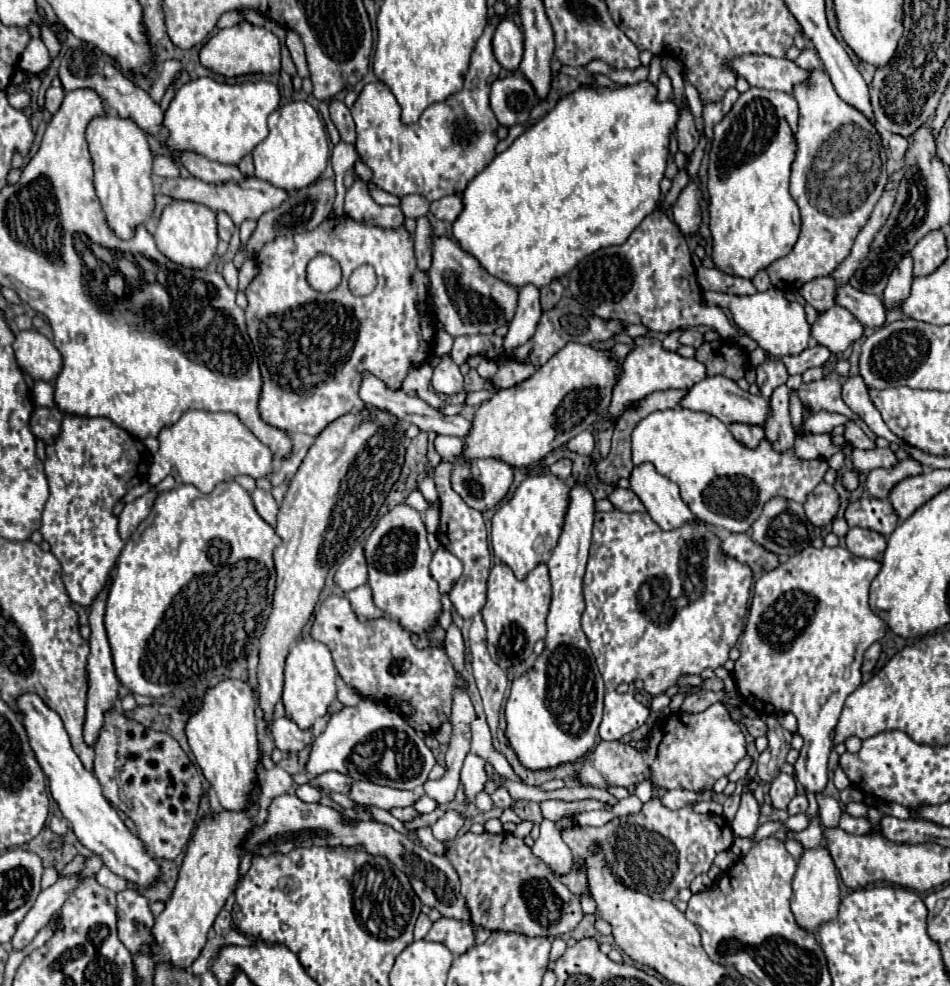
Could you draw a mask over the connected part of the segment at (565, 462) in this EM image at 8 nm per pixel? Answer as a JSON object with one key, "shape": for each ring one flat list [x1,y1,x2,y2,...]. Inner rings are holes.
{"shape":[[558,459,552,467,550,467,550,471,556,475,556,477,562,477,562,479,568,479,570,477,570,471,572,471,572,461,570,459]]}

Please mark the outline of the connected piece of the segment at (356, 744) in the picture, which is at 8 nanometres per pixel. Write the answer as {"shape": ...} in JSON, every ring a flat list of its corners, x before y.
{"shape":[[362,699,358,705,344,707,330,717,326,729,312,743,306,773,316,777,326,771,338,771,356,781,414,791,426,783,434,765,436,759,432,751,400,713,390,711,384,703]]}

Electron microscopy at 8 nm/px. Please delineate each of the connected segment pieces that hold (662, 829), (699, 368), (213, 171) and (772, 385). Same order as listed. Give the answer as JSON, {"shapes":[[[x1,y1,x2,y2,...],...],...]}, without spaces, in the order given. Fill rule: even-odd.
{"shapes":[[[652,797,648,803,642,805,640,813,628,815,628,817,614,817,604,827,580,827,572,825,570,829,562,831,562,839,566,839,566,845,572,851,574,865,570,873,555,877,565,884,574,895,578,897,590,897,588,895,588,875,584,871,584,859,592,855,596,847,602,849,604,861,608,863,608,869,620,883,624,883,632,891,640,891,652,899,664,899,672,901,676,897,674,893,674,859,676,859,676,889,690,887,692,879,700,873,708,873,714,857,720,851,730,849,734,835,732,827,724,817,710,815,710,813,696,813,694,803,682,807,682,809,668,809,660,797],[640,829,654,831,658,835,642,835],[688,855,694,855,698,861,690,863]],[[636,337,634,339,634,349,628,353,628,357,622,361,622,377,618,379,614,393,612,393,612,403,608,407,608,413,612,419,616,419,628,401,638,401,644,399,644,395,650,395,654,391,668,391,668,389,688,389,700,383,706,377,706,367,696,361,696,359,686,359,680,357,678,353,662,349,662,343,658,339,646,339,646,337]],[[182,151,178,155,178,163,182,163,194,177,206,181,206,183,226,183,226,181,242,181,244,175,234,165,222,165,216,161,206,159,200,153,194,151]],[[780,359,776,361,766,361,762,365,758,365,758,377,756,377,756,385,760,387,760,395,768,399,768,395,772,395,772,391,780,385,784,385,788,381,788,373,786,367]]]}

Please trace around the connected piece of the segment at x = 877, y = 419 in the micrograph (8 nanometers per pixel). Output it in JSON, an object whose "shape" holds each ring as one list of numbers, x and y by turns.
{"shape":[[860,375,856,377,848,377,842,385,842,399,844,403,878,435,878,437,884,437,888,439,889,443,894,443,894,445,900,445,903,440,898,439,888,427,886,423,882,421,878,409,872,405,870,401,870,395,868,395,868,387,864,383,864,379,860,379]]}

